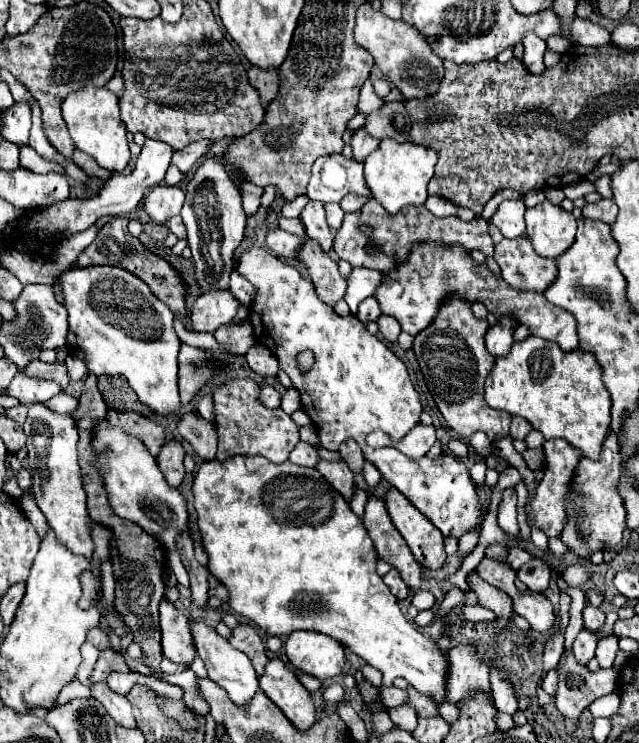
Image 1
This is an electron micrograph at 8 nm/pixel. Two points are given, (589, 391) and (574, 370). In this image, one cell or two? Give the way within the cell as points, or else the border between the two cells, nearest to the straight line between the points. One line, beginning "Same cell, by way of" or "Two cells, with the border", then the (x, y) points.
Same cell, by way of (590, 377)

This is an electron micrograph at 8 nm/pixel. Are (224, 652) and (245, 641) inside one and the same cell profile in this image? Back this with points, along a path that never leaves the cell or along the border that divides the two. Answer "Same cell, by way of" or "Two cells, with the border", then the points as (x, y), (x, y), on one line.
Two cells, with the border (228, 640), (231, 646), (236, 648), (236, 650), (244, 652), (251, 659), (258, 677)

